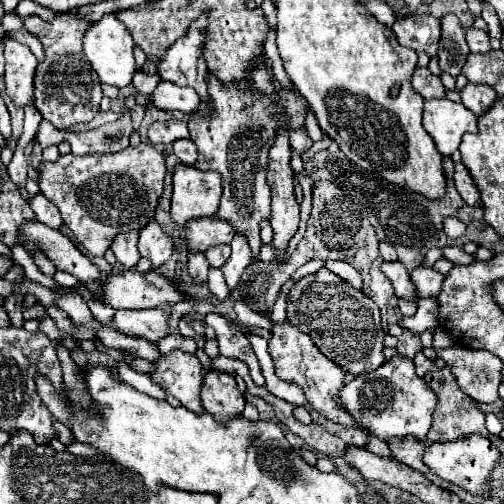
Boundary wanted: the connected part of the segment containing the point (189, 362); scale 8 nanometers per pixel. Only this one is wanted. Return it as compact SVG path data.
M182 350L164 354L160 362L156 362L156 372L152 374L152 378L168 394L176 396L182 406L196 414L202 414L204 406L200 400L200 388L204 382L204 372L196 356L190 356Z

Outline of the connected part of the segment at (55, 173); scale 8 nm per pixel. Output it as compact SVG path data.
M142 142L116 154L66 154L56 162L44 162L38 182L42 194L62 212L76 240L92 256L104 256L118 234L142 230L154 220L156 204L164 190L164 176L164 156L154 146Z

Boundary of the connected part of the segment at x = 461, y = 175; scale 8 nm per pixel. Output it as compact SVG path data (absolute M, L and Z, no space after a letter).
M456 162L454 184L456 184L458 194L464 198L464 202L468 206L478 206L480 204L480 194L476 190L476 184L472 182L472 176L468 174L468 170L466 170L466 166L462 162Z

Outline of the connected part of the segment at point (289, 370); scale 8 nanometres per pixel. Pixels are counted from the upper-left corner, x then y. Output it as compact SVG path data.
M284 322L282 326L274 324L272 330L272 340L268 344L270 356L274 360L274 372L278 378L298 384L306 396L306 400L326 418L344 424L348 428L356 428L356 422L352 422L352 418L348 418L348 414L344 414L344 410L340 410L336 406L336 394L340 392L340 386L344 384L344 370L334 364L332 360L328 360L310 340L308 334L302 334L300 330L296 330L296 326L292 326L290 322Z

